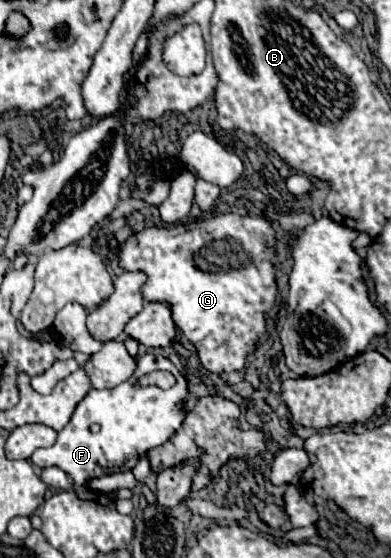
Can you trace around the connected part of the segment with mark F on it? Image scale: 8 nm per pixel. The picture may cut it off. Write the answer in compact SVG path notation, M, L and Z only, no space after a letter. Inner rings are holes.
M145 354L143 358L137 358L137 368L129 380L121 382L111 390L91 388L87 396L77 404L67 426L57 434L55 444L49 448L35 450L31 462L39 468L47 468L47 466L61 468L71 476L75 486L83 486L97 476L133 470L139 458L145 456L147 450L165 444L173 436L173 432L181 426L181 420L185 418L183 406L187 396L189 390L183 374L165 356ZM153 370L171 372L177 384L171 386L169 390L161 390L157 386L147 386L147 388L135 386L135 380L139 376ZM93 422L101 426L97 434L89 430Z

